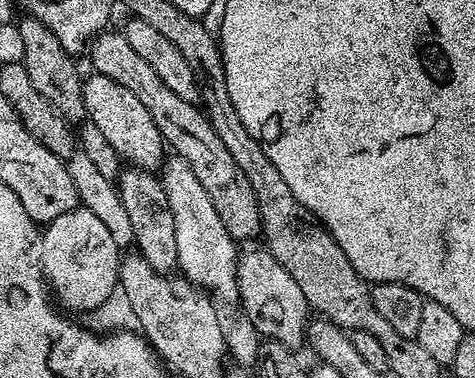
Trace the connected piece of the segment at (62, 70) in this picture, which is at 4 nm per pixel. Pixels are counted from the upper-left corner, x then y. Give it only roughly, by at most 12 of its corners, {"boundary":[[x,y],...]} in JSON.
{"boundary":[[40,20],[17,26],[22,65],[68,123],[87,110],[76,60]]}

